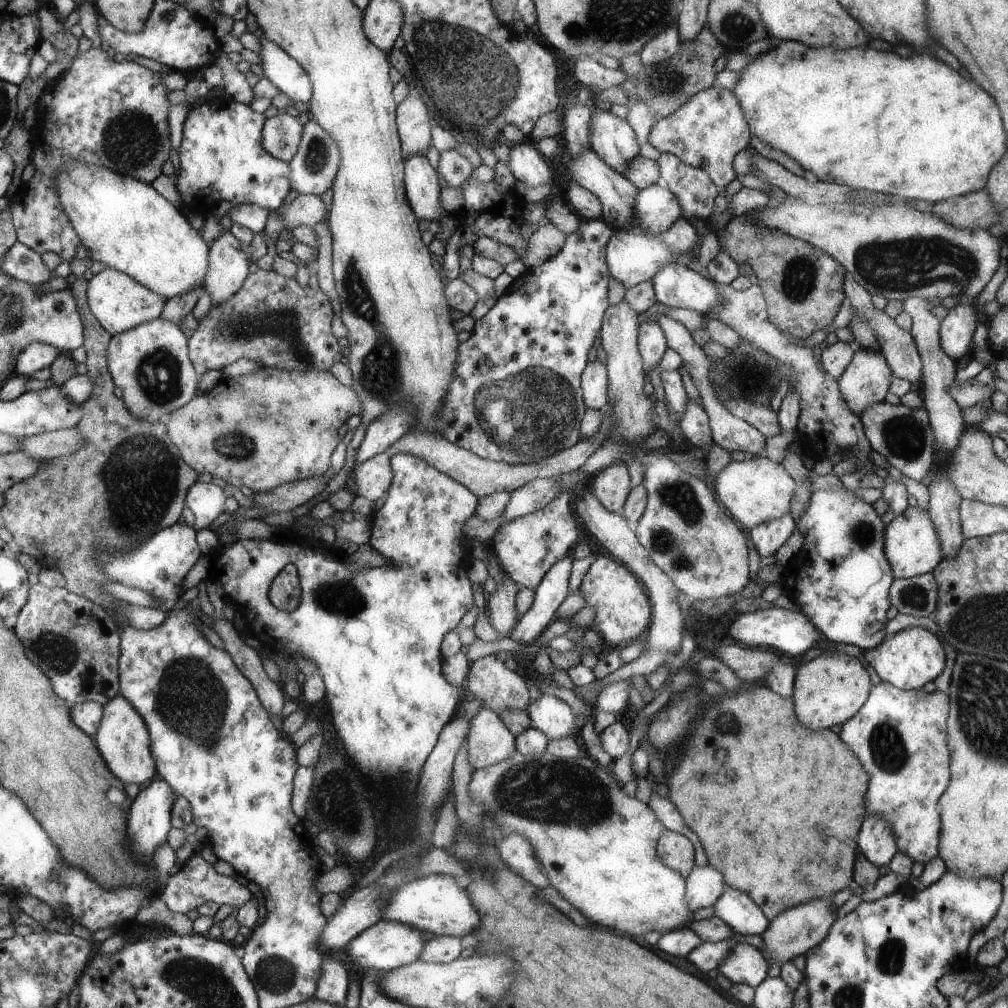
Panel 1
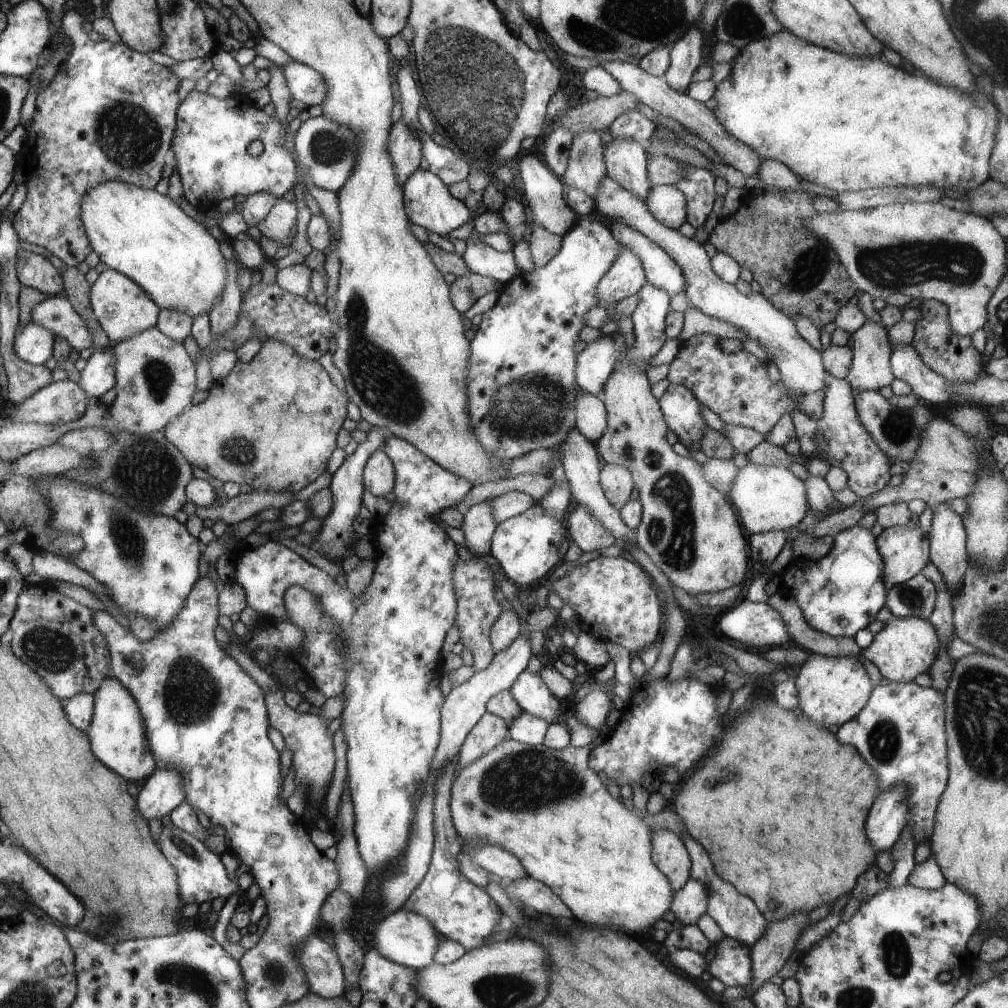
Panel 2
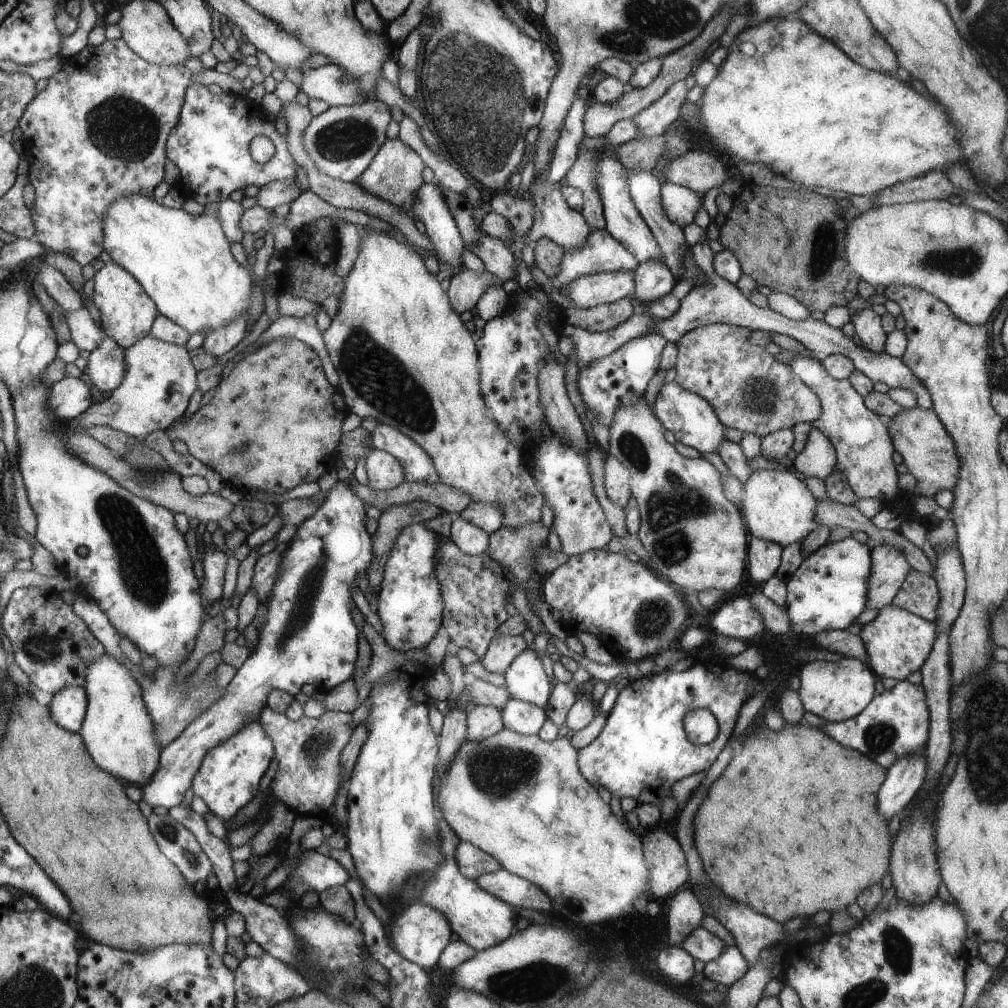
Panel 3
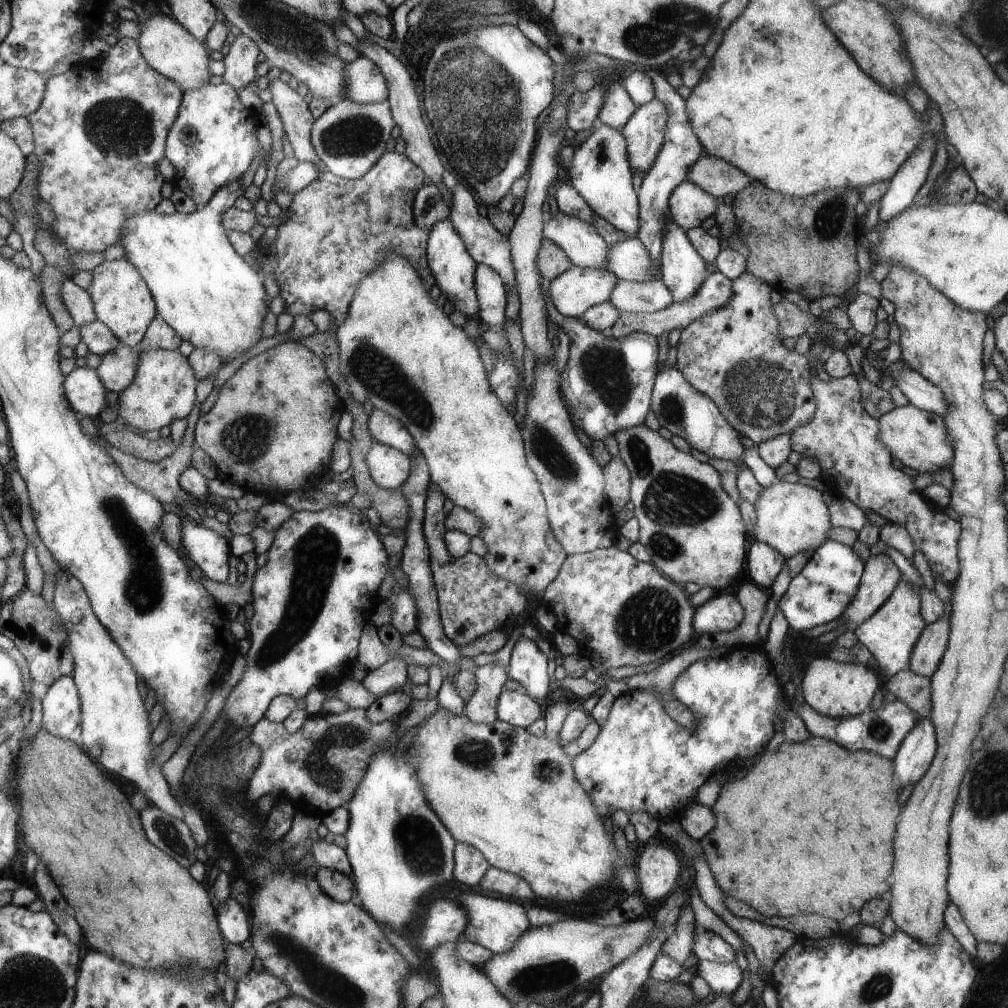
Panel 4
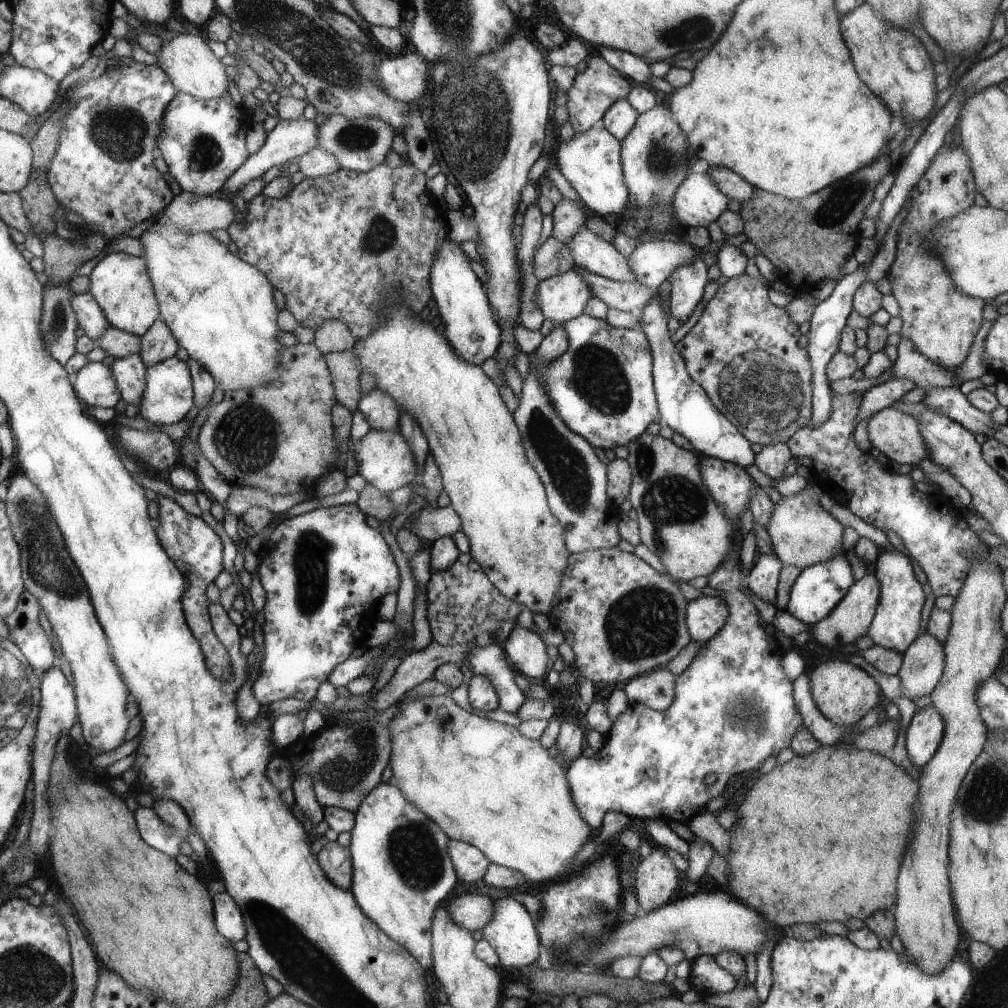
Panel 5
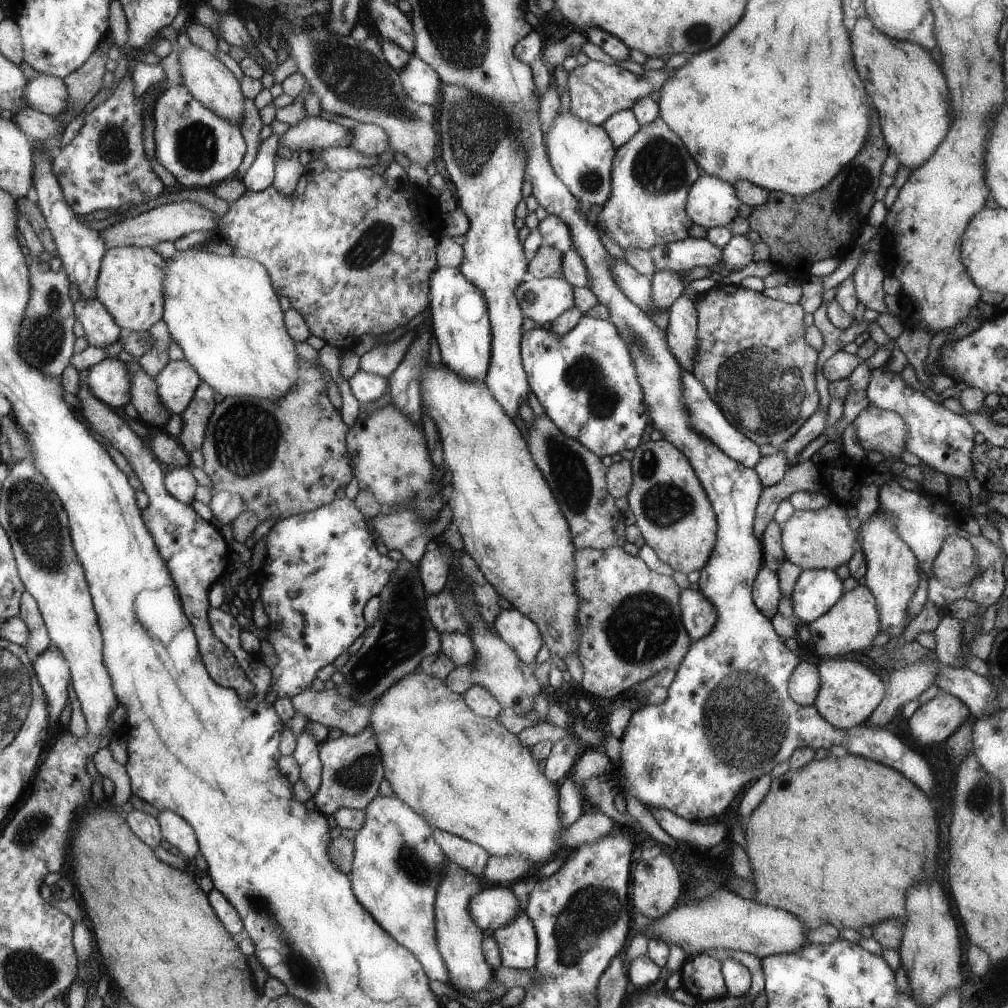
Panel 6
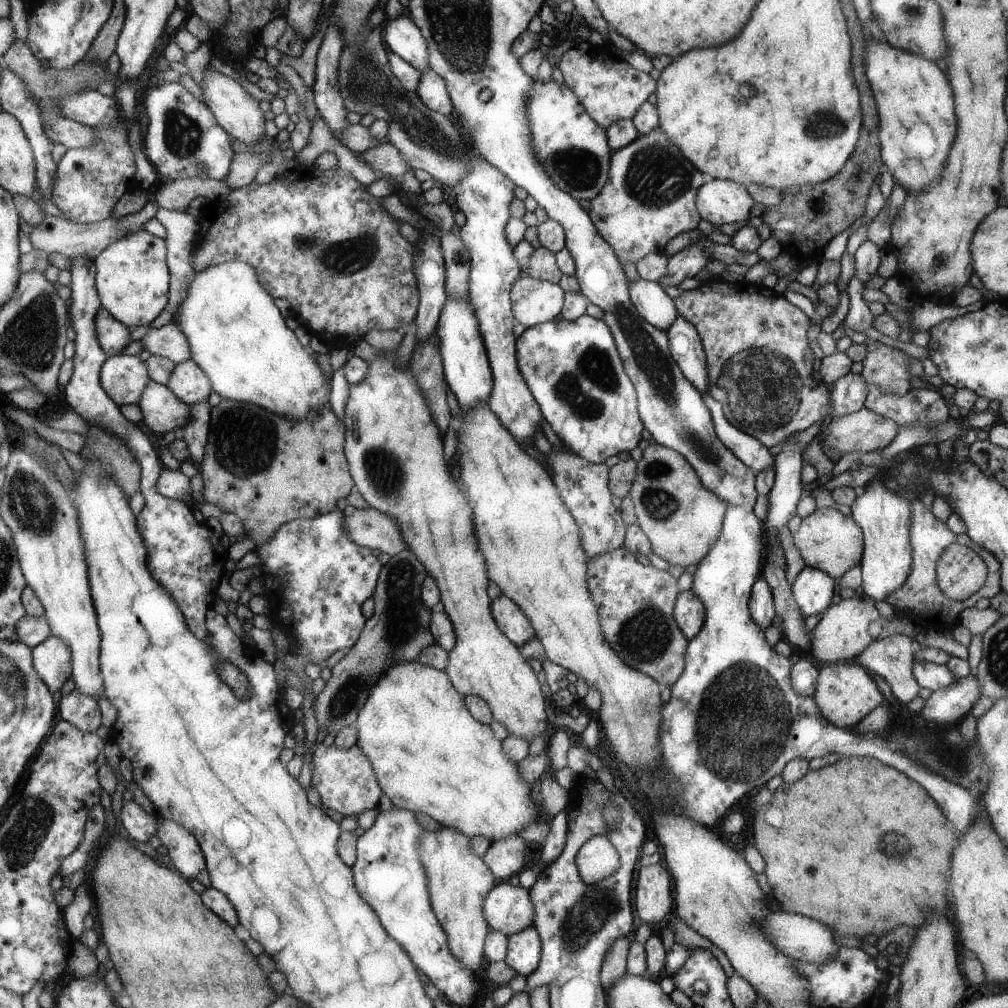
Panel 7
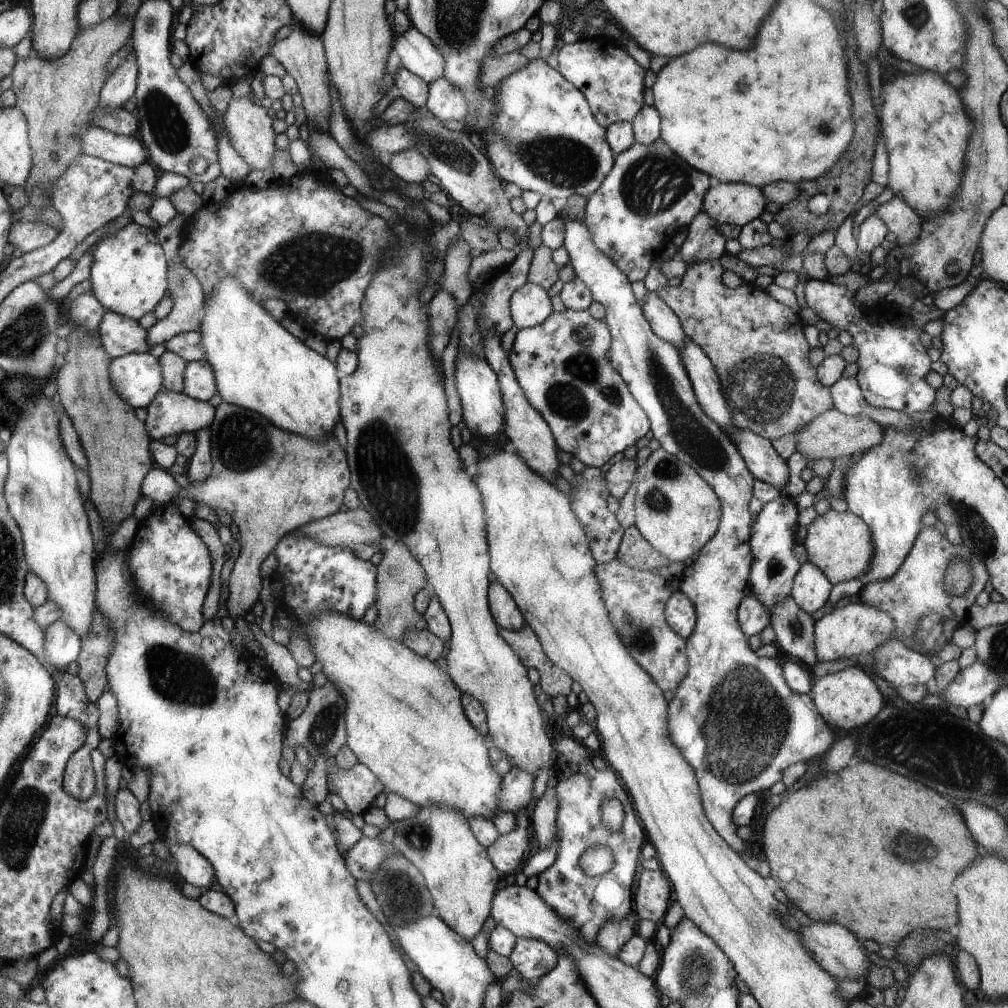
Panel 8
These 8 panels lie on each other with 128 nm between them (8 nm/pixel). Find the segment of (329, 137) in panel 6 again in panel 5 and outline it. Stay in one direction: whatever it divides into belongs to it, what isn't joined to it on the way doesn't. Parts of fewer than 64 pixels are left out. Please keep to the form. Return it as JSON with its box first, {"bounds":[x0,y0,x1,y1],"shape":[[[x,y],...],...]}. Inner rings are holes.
{"bounds":[220,118,318,198],"shape":[[[300,118],[298,120],[284,120],[277,121],[275,128],[268,133],[264,146],[260,149],[260,152],[252,155],[247,159],[247,162],[231,176],[227,186],[223,188],[220,193],[224,198],[231,198],[232,195],[239,192],[244,185],[251,183],[252,180],[260,178],[263,174],[272,166],[276,164],[289,163],[295,161],[297,158],[304,156],[306,152],[318,148],[318,124],[314,120],[306,120]]]}

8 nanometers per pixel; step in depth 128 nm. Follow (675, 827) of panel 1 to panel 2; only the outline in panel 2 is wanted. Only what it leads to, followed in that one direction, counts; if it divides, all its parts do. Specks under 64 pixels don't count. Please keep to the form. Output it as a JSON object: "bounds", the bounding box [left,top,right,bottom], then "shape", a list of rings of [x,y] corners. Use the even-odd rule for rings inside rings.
{"bounds":[684,832,768,947],"shape":[[[684,832],[684,841],[691,851],[691,879],[700,880],[700,884],[704,884],[710,893],[707,904],[708,916],[720,926],[724,937],[743,941],[743,943],[749,947],[754,946],[754,944],[762,938],[762,934],[764,934],[764,930],[766,930],[766,926],[768,926],[768,921],[764,918],[764,915],[758,910],[758,907],[752,902],[751,898],[738,892],[732,884],[722,880],[720,876],[716,874],[712,861],[708,858],[708,854],[706,854],[706,850],[704,850],[696,840],[692,840],[690,833],[686,834],[686,832]]]}

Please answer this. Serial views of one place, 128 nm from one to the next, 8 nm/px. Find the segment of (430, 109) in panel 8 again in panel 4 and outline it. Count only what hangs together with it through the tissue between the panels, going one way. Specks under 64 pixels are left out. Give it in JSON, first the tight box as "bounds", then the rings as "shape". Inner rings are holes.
{"bounds":[346,57,390,103],"shape":[[[358,57],[354,62],[348,63],[346,72],[349,101],[360,103],[388,101],[390,88],[375,62],[366,57]]]}

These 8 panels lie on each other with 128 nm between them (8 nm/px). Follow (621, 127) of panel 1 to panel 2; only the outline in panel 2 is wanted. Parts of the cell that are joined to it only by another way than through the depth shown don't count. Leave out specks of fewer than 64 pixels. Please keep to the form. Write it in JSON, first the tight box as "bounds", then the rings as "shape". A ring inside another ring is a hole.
{"bounds":[603,138,652,202],"shape":[[[614,138],[603,146],[608,176],[646,202],[652,182],[648,180],[646,147],[632,138]]]}

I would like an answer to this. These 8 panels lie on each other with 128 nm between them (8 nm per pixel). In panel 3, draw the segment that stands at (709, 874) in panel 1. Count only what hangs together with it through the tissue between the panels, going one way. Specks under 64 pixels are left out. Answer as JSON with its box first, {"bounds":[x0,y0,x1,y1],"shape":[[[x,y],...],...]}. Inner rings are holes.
{"bounds":[668,888,704,947],"shape":[[[691,888],[680,889],[670,900],[668,910],[668,947],[681,947],[688,935],[701,927],[704,906]]]}

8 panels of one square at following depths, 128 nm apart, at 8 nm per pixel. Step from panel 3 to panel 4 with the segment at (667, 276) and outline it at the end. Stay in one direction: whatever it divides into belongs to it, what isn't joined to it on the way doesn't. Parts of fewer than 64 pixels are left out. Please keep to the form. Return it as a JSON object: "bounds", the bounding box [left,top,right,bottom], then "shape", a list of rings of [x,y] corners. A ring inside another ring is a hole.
{"bounds":[637,70,704,266],"shape":[[[648,70],[646,74],[650,76],[652,84],[654,84],[655,99],[659,100],[666,106],[668,110],[668,120],[666,127],[666,136],[664,136],[664,144],[660,148],[660,154],[656,156],[656,162],[652,164],[652,168],[648,170],[646,178],[642,181],[640,188],[637,190],[639,200],[639,218],[638,222],[638,238],[647,246],[652,256],[656,258],[656,266],[660,262],[662,252],[662,236],[664,236],[664,224],[666,218],[671,217],[669,198],[672,191],[682,181],[686,180],[688,170],[692,168],[692,164],[698,162],[698,158],[704,154],[702,145],[698,142],[696,134],[694,134],[693,126],[688,122],[688,114],[686,114],[685,98],[680,96],[676,89],[672,87],[661,70]]]}

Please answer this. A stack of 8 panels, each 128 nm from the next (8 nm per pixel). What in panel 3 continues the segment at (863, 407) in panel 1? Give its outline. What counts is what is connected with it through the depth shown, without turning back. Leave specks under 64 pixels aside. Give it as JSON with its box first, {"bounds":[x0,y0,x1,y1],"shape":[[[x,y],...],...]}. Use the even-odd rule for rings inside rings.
{"bounds":[852,306,887,354],"shape":[[[866,306],[852,315],[852,324],[854,324],[855,333],[863,346],[870,349],[874,354],[884,352],[887,334],[882,328],[881,316],[876,314],[871,306]]]}

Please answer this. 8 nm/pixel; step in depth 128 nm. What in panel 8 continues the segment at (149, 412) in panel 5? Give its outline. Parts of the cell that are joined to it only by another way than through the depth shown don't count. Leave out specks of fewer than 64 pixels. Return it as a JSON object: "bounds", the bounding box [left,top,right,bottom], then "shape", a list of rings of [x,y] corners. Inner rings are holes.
{"bounds":[183,361,217,402],"shape":[[[188,361],[184,369],[183,393],[194,400],[209,402],[217,390],[215,372],[208,361]]]}

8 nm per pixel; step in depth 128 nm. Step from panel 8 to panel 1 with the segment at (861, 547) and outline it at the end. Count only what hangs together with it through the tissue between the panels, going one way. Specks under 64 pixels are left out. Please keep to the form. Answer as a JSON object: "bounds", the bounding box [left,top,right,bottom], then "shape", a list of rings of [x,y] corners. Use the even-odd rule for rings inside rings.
{"bounds":[713,457,798,531],"shape":[[[759,457],[742,462],[731,461],[716,474],[713,487],[716,488],[720,504],[731,512],[738,524],[744,524],[745,530],[749,531],[775,518],[782,518],[784,514],[790,514],[792,496],[798,488],[798,482],[783,464],[768,457]]]}

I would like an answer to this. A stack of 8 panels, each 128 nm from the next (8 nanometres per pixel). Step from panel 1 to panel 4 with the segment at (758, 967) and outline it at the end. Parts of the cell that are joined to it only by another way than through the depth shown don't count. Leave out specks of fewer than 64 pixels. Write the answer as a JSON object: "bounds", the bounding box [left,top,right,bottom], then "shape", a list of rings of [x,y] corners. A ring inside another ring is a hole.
{"bounds":[695,960,744,995],"shape":[[[699,960],[695,973],[704,978],[714,995],[733,995],[742,986],[744,978],[736,962],[722,964]]]}

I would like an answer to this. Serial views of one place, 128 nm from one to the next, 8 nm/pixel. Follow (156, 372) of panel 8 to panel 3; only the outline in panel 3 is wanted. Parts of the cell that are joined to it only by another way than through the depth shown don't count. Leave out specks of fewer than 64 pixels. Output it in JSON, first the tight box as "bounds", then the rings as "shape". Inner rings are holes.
{"bounds":[44,376,95,422],"shape":[[[65,376],[49,386],[44,397],[49,398],[51,412],[60,416],[63,422],[69,422],[95,405],[93,392],[95,390],[90,388],[90,383],[87,384],[80,377]]]}

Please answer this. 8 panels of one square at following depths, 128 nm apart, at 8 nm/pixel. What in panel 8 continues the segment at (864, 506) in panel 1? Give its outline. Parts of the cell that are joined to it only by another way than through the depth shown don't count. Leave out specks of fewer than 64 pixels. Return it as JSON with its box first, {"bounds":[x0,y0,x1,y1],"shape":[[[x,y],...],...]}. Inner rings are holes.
{"bounds":[790,562,833,615],"shape":[[[806,562],[794,576],[790,595],[804,612],[812,615],[828,602],[833,586],[823,569]]]}

